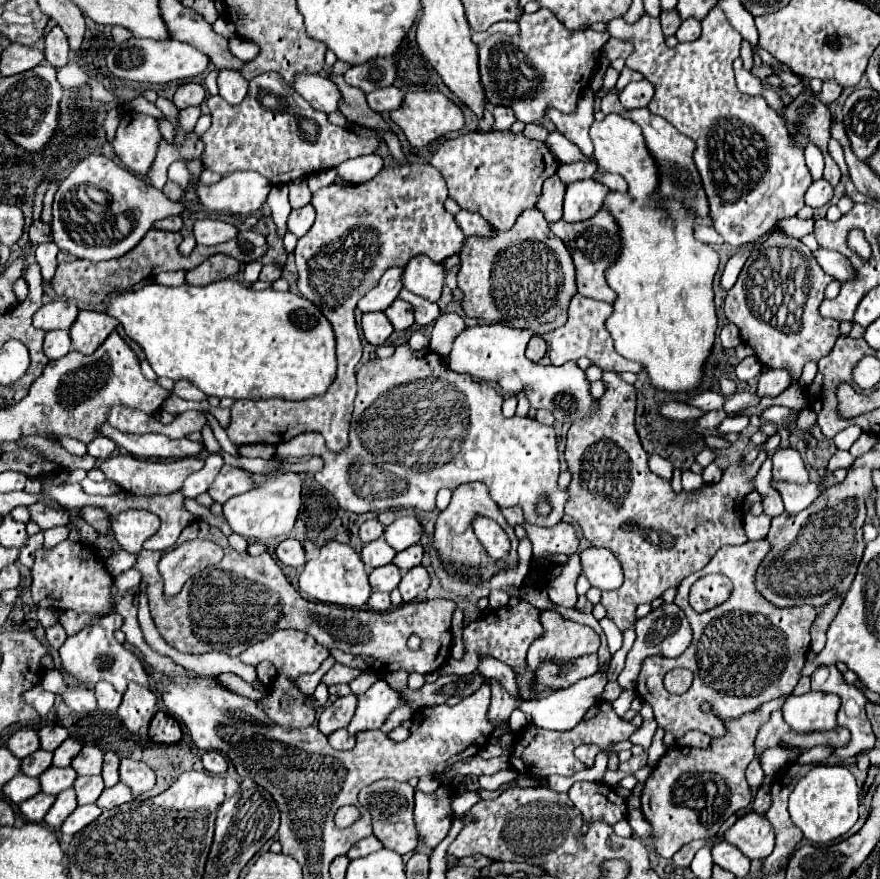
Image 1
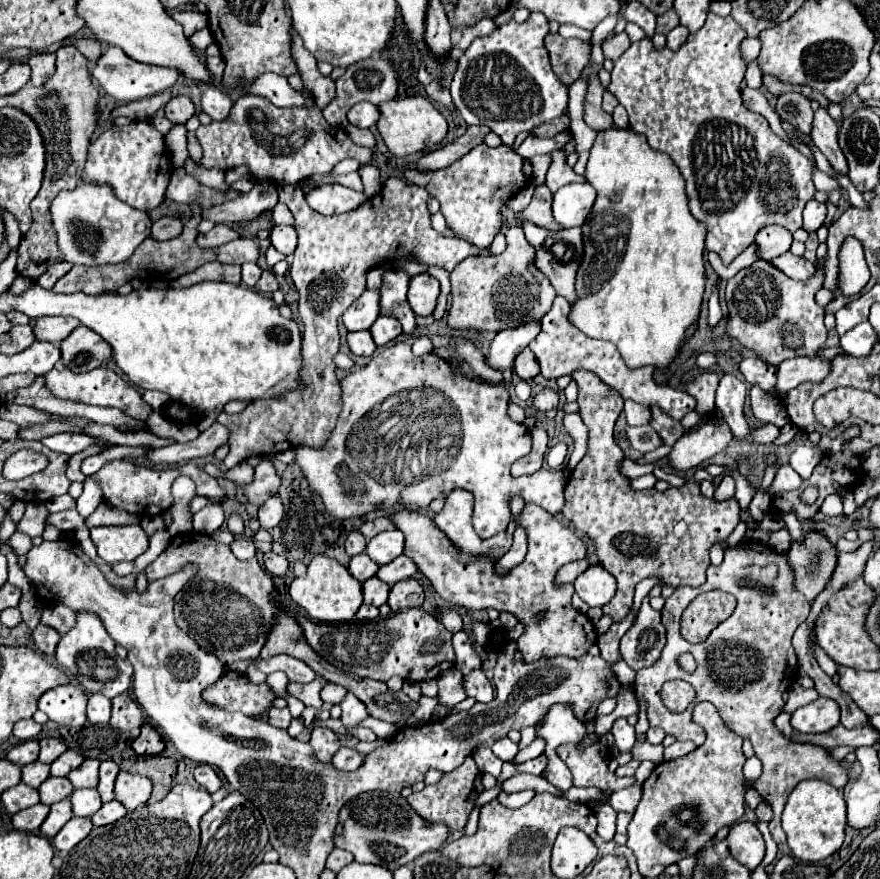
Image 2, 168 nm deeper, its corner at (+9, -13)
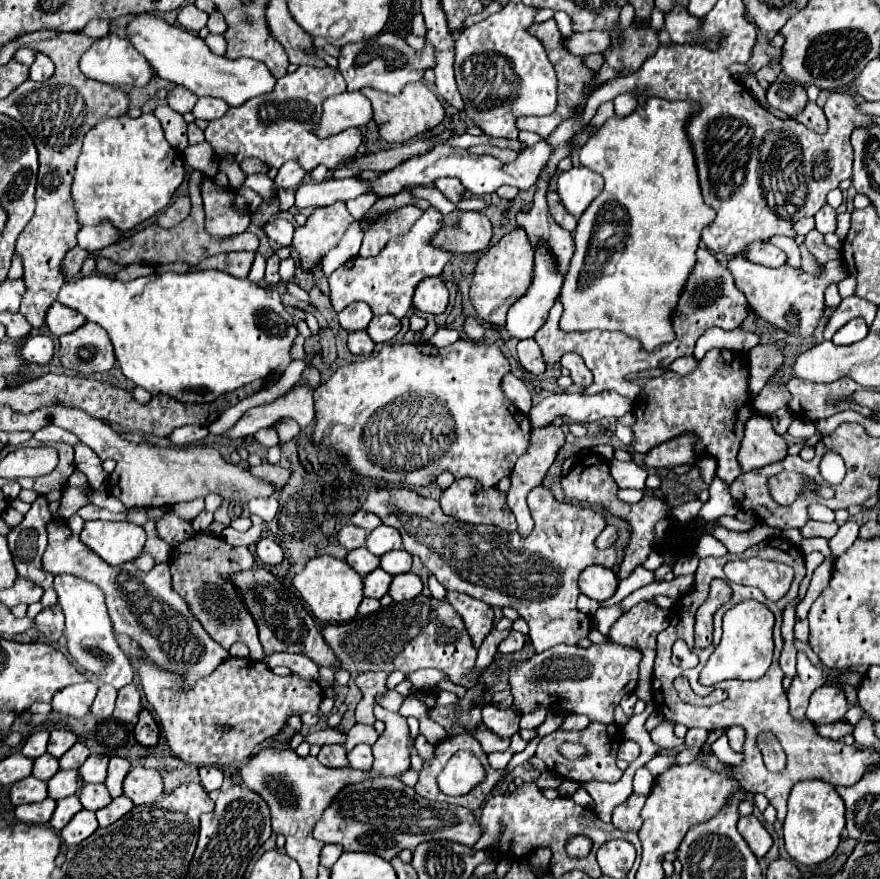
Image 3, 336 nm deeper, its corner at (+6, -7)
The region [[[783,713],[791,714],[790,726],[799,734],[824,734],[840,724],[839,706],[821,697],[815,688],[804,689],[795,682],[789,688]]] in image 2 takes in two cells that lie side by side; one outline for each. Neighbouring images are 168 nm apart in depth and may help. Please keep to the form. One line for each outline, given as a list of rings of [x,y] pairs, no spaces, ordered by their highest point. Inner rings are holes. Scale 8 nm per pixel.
[[[797,682],[788,691],[789,696],[783,707],[783,713],[792,714],[796,709],[808,705],[808,703],[813,703],[821,697],[815,688],[804,689]]]
[[[820,697],[791,714],[790,726],[799,734],[824,734],[840,724],[839,706],[830,698]]]

